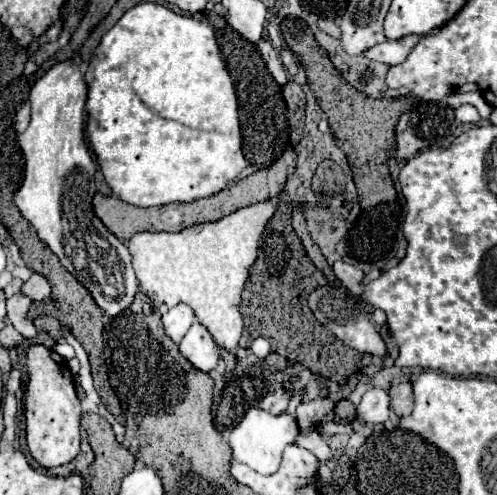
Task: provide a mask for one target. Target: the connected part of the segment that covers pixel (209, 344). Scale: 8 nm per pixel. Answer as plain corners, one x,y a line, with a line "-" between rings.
194,323
188,333
184,335
184,339
180,341
180,353
200,371
204,373
210,373
218,359
220,359
220,353
218,353
218,345
214,343
212,335
208,333
206,327
202,327
200,323

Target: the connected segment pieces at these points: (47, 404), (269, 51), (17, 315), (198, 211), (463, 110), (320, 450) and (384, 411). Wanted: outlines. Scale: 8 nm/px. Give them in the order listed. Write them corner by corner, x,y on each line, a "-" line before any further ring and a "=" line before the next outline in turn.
30,345
28,347
28,385
26,385
26,441
28,441
28,451
34,457
34,461
46,469
50,467
60,467
64,463
70,463
78,451
80,451
80,401
76,397
74,389
74,377
66,365
66,361
56,355
54,351
46,349
44,345
=
262,39
262,41
258,43
258,49
260,49
262,59
264,59
270,75
274,77
274,81
276,81
280,87
288,85
288,73
286,73
284,65
282,65
282,61
280,61
280,57
278,57
278,51
274,51
272,45
270,45
266,39
=
17,293
6,301
7,318
14,329
28,339
34,338
38,333
34,323
28,319
31,304
32,300
22,293
=
294,149
286,151
266,173
256,173
252,177
246,177
242,181
232,183
230,187
226,187
224,191
220,191
218,195
212,195
208,199
200,199
200,201
192,201
192,203
174,203
168,207
132,207
130,203
124,203
120,197
112,195
106,197
102,193
96,193
92,199
94,211
100,217
100,221
120,239
126,241
132,235
140,233
140,231
182,231
186,227
198,225
198,223
210,223
210,221
218,221
224,215
230,215
232,211
238,211
240,207
248,207
252,203
260,203
266,201
270,197
274,197
286,183
286,177
294,171
296,167
296,153
=
460,105
460,107
456,107
456,119
462,123
468,123
468,125
474,125
480,121
480,113
476,111
474,105
=
302,429
296,443
312,453
318,455
320,461
328,461
330,459
330,447
326,445
326,439
316,431
316,429
=
368,389
356,405
356,419
362,423
384,423
388,419
390,401
384,401
384,389

